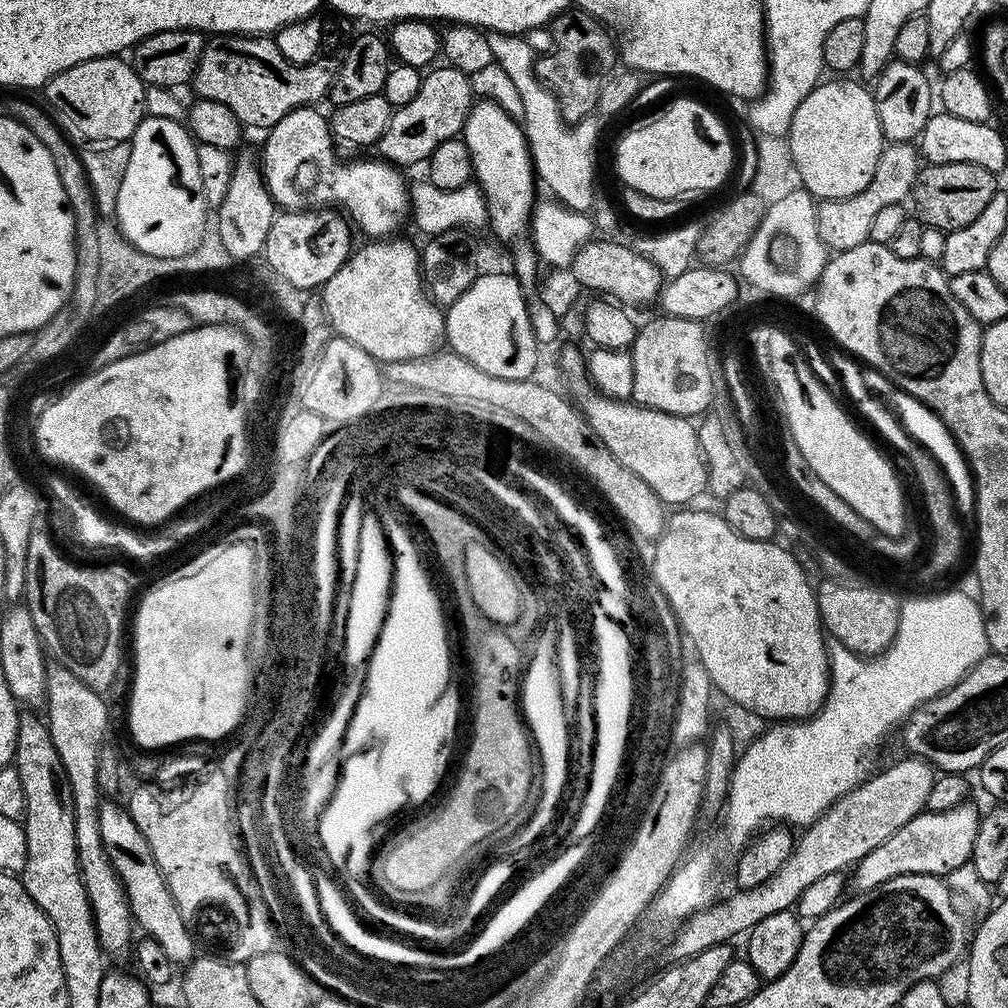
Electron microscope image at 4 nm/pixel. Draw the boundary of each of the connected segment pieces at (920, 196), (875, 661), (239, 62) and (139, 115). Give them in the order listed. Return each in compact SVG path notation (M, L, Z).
M946 162L945 164L925 163L914 178L910 197L910 208L916 211L920 224L925 228L937 228L949 233L970 226L990 198L998 191L997 173L986 170L986 166L974 166L970 162Z
M940 592L937 596L916 596L913 600L905 599L900 606L900 621L898 622L896 637L892 640L891 646L885 652L880 653L879 656L860 656L849 648L843 646L833 647L830 652L828 696L824 700L823 706L820 707L820 711L816 715L803 720L776 722L768 726L768 729L745 752L743 749L739 753L736 763L732 765L732 778L728 781L728 798L722 808L722 813L724 812L725 838L736 847L736 850L740 850L743 849L751 837L757 835L769 822L779 822L784 826L793 826L792 824L809 826L815 823L836 800L841 800L850 789L857 788L869 776L873 775L874 769L877 767L877 765L875 766L876 755L879 754L880 747L884 744L884 739L895 728L897 731L904 721L912 715L912 711L915 708L921 708L928 700L934 699L935 696L942 694L948 688L953 688L979 660L989 655L989 652L988 639L986 638L986 630L984 629L984 613L980 611L979 603L973 597L971 600L964 592Z
M213 35L202 50L202 58L198 62L198 70L193 74L190 88L202 100L222 102L235 115L241 125L252 128L271 130L286 114L299 108L311 108L319 105L319 100L329 95L332 90L334 68L328 64L313 62L310 64L290 64L282 58L282 50L278 50L272 36L218 36Z
M119 55L78 62L78 66L62 70L62 74L54 74L44 85L42 95L47 111L65 133L73 141L84 140L80 142L92 146L131 141L134 130L138 130L145 118L148 102L142 78L138 78L131 63Z

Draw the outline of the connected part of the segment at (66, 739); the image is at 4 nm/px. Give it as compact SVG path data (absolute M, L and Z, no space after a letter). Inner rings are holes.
M55 662L48 665L46 690L48 691L46 697L48 733L58 750L58 758L70 782L74 802L74 834L78 850L78 866L92 907L92 921L96 924L96 937L100 940L101 949L109 957L120 956L127 948L129 951L133 947L134 921L124 883L118 878L106 854L102 832L98 830L102 795L95 777L99 750L106 743L104 735L108 732L108 704L101 693L86 686L72 671Z

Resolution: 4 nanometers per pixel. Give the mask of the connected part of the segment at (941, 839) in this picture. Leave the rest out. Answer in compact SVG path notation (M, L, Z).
M972 802L959 804L954 810L946 810L945 812L929 812L927 810L921 812L919 816L915 816L910 822L906 822L906 826L902 826L902 830L898 830L890 838L886 838L886 842L882 842L882 846L870 850L870 854L866 854L866 858L862 858L854 865L850 872L852 875L852 880L850 876L851 887L853 884L857 893L869 892L878 886L882 886L890 878L905 876L906 874L947 877L949 872L971 861L974 838L980 829L981 815L981 809L976 809Z

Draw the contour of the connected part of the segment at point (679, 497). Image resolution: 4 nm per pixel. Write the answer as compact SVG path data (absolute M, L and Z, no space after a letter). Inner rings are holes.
M603 394L593 397L592 404L582 408L591 435L609 448L622 466L649 484L665 505L687 506L694 494L705 491L708 467L701 453L697 425L689 417L643 408L628 400L613 400Z

